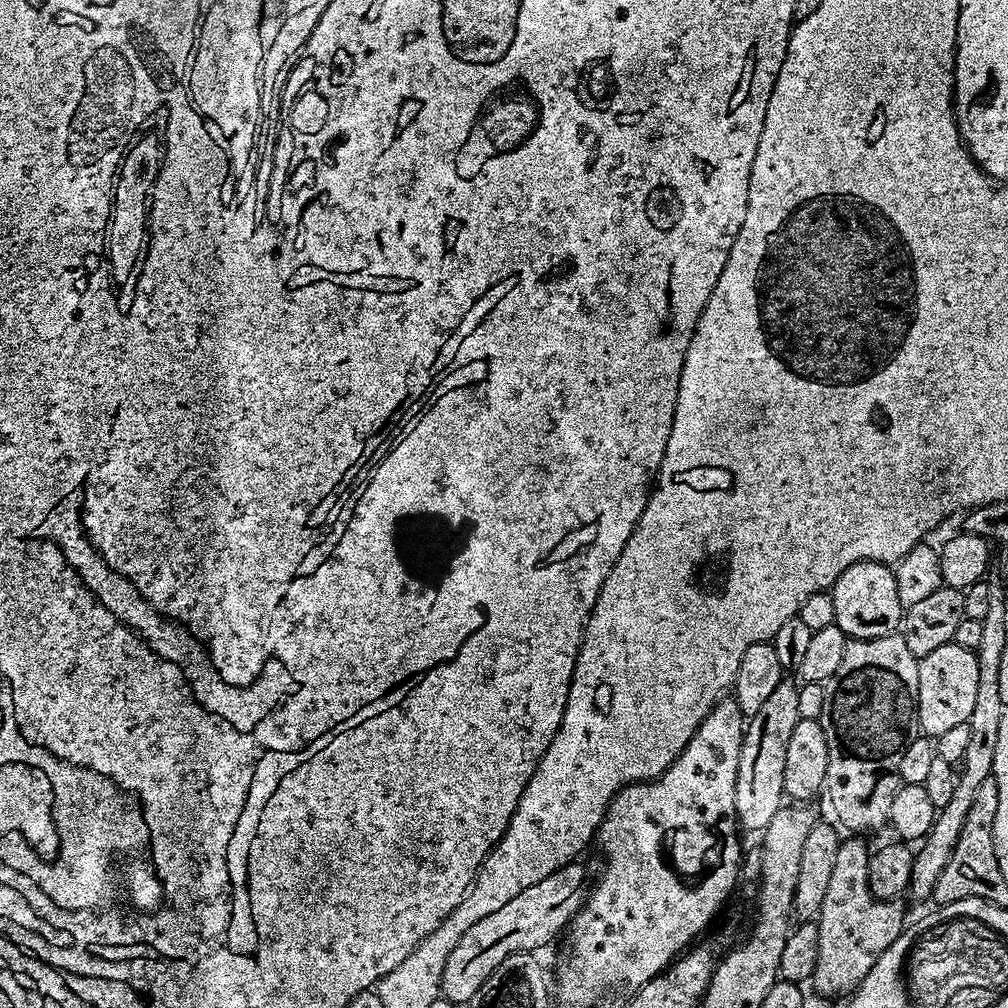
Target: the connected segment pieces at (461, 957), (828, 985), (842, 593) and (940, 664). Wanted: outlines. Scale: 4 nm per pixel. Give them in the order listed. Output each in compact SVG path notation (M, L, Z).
M580 862L562 866L558 870L554 870L554 874L542 878L542 882L534 882L534 886L526 886L526 890L522 890L522 894L518 894L518 898L510 898L510 902L506 902L506 906L494 910L494 914L482 918L482 922L470 926L470 930L466 930L466 934L462 934L458 946L454 946L450 958L446 958L446 970L442 972L442 982L440 983L441 997L458 1006L467 1005L468 1001L474 998L474 994L478 994L482 982L486 982L486 978L490 978L490 974L494 974L494 970L498 970L498 966L502 962L506 962L506 958L510 958L510 954L515 952L535 953L536 948L550 943L556 935L559 937L572 923L585 899L584 868Z
M844 838L840 841L840 849L838 854L834 854L834 870L830 870L830 882L826 885L826 898L822 901L822 910L819 912L818 919L815 921L818 926L818 962L814 966L814 974L812 975L810 984L814 986L824 996L844 996L856 991L860 987L860 983L866 978L866 974L870 974L870 970L874 966L874 962L878 962L878 958L882 958L882 954L886 950L890 950L890 946L893 944L906 927L906 919L904 920L904 908L900 905L900 902L896 900L879 900L868 885L868 858L870 855L870 848L867 848L863 844L863 839L860 838Z
M876 560L852 563L838 576L830 589L834 602L834 623L851 639L869 640L895 633L903 623L895 571Z
M953 642L938 646L938 650L919 657L919 662L916 703L919 731L929 738L938 738L953 726L967 724L970 714L974 714L974 698L978 695L978 662L975 651Z

